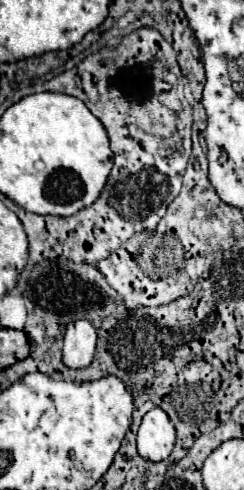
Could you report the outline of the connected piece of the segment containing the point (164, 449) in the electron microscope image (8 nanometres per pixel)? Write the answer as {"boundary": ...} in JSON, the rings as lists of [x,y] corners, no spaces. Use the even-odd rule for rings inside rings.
{"boundary":[[[154,408],[142,418],[142,424],[136,434],[136,446],[138,454],[144,460],[150,462],[166,460],[174,448],[174,440],[176,430],[162,408]]]}

